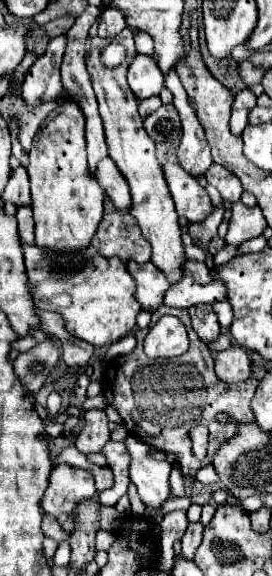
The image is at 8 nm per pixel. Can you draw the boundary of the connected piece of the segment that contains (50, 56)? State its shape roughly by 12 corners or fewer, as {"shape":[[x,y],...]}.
{"shape":[[65,35],[49,39],[31,65],[23,99],[35,107],[63,93]]}

